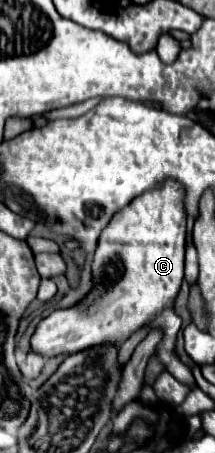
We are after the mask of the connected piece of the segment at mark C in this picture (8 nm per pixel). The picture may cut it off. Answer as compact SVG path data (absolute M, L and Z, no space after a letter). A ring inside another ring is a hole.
M164 182L160 190L148 190L148 194L140 194L140 198L132 200L124 210L118 210L108 226L100 234L100 242L92 262L92 292L72 308L54 310L50 316L38 322L34 334L30 336L30 350L40 354L42 358L52 358L58 354L72 354L96 344L114 342L122 344L132 332L140 326L150 324L150 328L160 326L164 330L164 340L158 346L158 356L164 362L166 370L174 374L186 386L194 386L192 370L182 364L174 356L174 340L180 330L180 316L174 312L174 298L180 290L184 278L184 246L186 246L186 214L184 214L184 190L180 190L180 182Z

